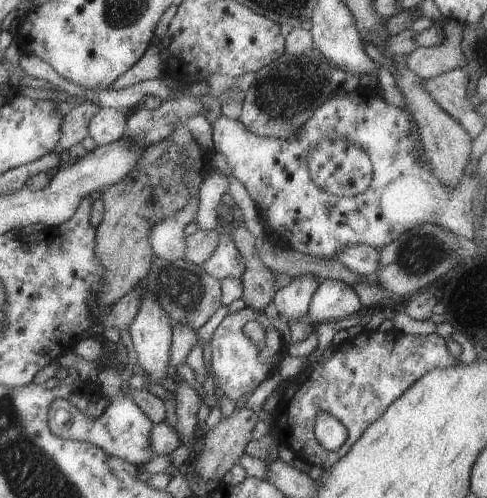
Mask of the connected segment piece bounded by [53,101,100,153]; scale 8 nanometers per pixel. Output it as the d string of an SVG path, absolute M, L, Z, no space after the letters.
M86 101L71 108L67 114L63 115L61 122L61 136L55 144L54 152L61 153L68 150L70 146L84 139L84 127L89 120L99 112L100 107Z

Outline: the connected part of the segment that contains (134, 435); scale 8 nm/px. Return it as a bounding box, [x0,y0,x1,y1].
[47,385,153,467]

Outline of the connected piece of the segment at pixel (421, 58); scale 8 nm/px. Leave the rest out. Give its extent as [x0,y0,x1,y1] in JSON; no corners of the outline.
[406,20,468,80]

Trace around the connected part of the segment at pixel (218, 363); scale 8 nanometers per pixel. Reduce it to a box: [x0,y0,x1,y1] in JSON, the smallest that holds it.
[209,306,285,401]

